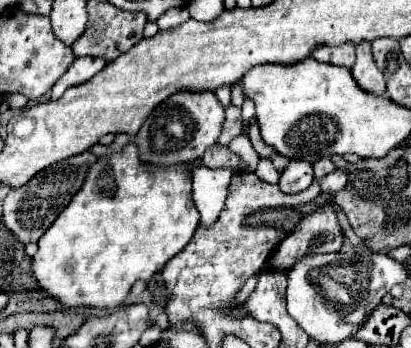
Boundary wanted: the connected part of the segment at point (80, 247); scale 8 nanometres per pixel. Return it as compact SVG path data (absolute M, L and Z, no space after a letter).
M129 144L123 152L99 158L99 162L91 166L79 194L75 194L73 202L39 238L39 250L33 256L31 272L45 296L57 300L61 306L117 308L125 302L135 282L147 282L189 244L197 226L199 212L191 198L191 178L185 164L169 168L141 164L135 144Z

